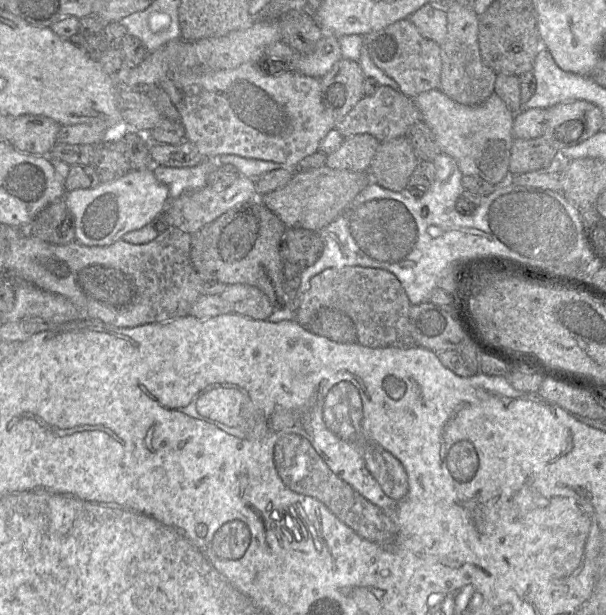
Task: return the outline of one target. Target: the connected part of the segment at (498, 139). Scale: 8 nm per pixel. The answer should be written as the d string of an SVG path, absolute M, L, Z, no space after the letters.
M440 89L420 93L414 98L422 121L434 134L441 153L451 156L463 176L479 176L487 182L499 186L510 177L510 156L514 142L513 113L495 93L477 106L459 104Z

